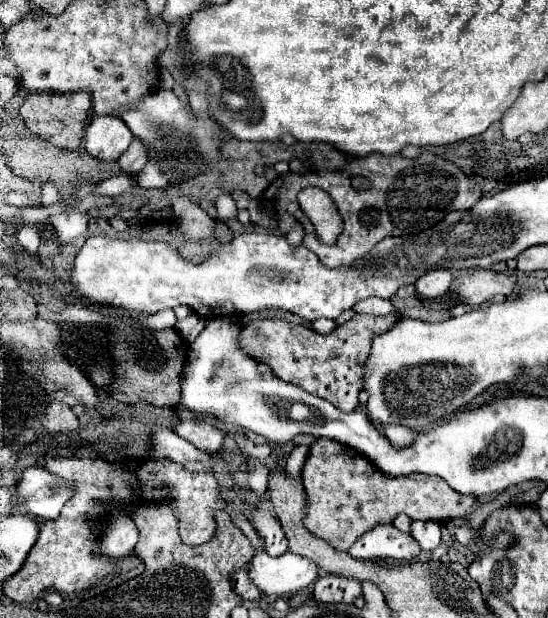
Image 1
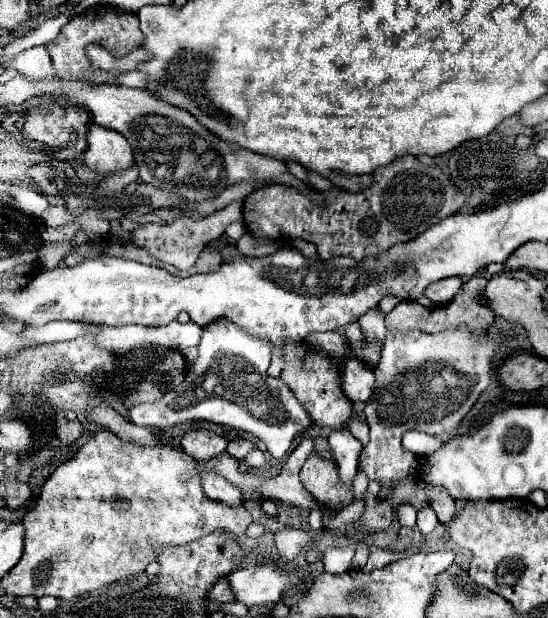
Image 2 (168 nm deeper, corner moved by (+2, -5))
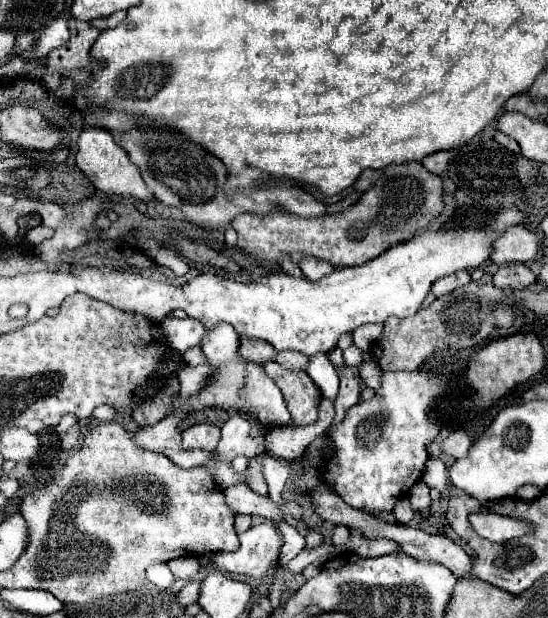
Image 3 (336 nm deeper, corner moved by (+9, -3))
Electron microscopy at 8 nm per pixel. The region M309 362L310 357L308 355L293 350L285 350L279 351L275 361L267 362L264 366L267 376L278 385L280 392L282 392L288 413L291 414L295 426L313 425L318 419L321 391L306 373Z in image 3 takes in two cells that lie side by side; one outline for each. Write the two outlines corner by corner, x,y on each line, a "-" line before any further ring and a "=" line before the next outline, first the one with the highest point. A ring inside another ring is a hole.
293,350
279,351
275,361
287,370
306,371
310,357
=
276,361
267,362
264,370
282,392
295,426
317,422
321,391
306,371
287,370

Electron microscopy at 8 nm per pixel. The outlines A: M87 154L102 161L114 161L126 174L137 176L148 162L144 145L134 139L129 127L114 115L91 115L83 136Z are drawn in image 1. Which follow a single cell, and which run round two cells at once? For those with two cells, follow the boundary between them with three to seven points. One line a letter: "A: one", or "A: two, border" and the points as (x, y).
A: two, border (133, 138), (126, 149), (118, 160)

